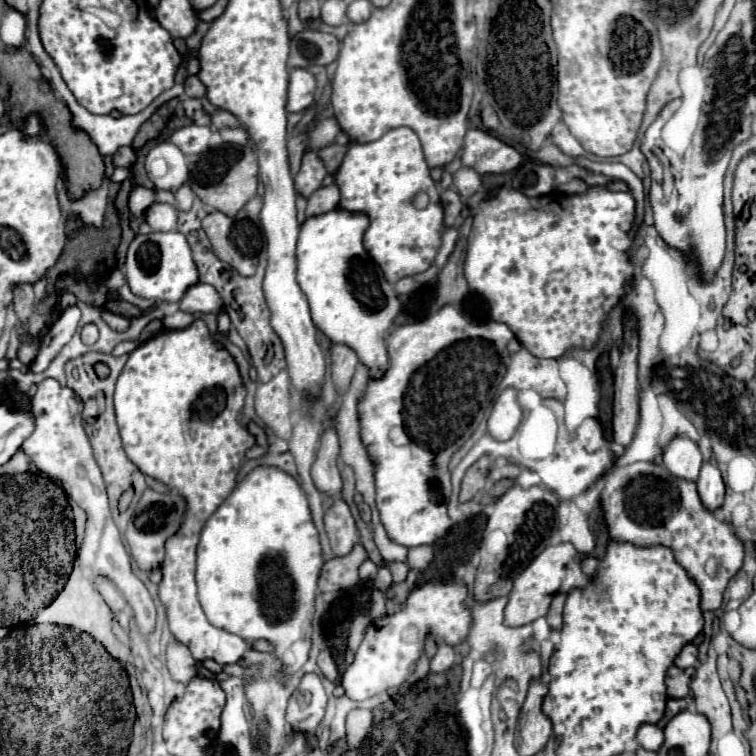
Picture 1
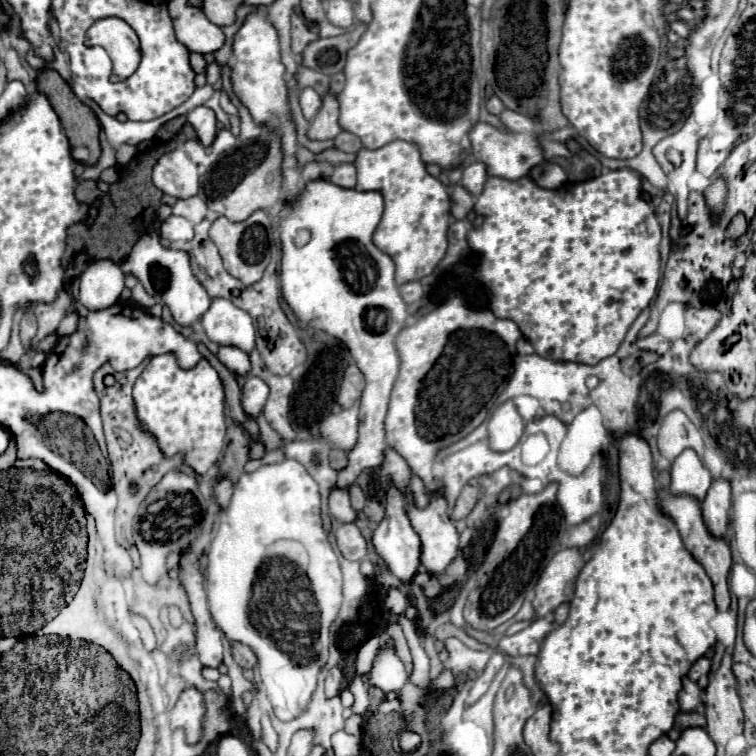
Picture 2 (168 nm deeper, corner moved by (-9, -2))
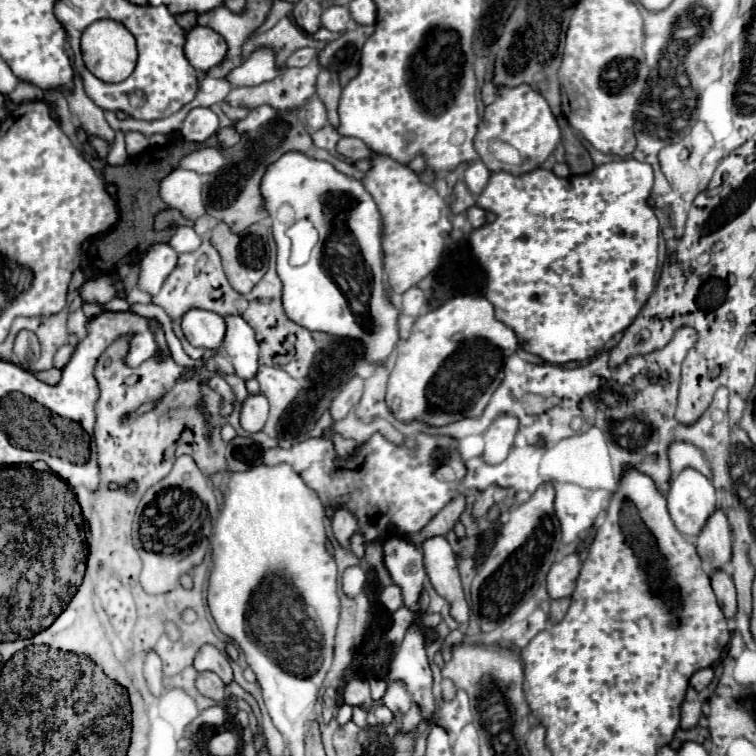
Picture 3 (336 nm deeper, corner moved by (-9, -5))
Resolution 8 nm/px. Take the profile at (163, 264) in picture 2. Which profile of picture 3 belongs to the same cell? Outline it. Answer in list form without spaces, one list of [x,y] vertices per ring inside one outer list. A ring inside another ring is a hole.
[[[189,311],[181,321],[187,341],[195,347],[217,351],[225,337],[225,319],[211,311]]]

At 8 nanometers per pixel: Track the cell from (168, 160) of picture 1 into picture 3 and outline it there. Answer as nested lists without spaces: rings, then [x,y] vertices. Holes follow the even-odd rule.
[[[175,169],[161,181],[161,199],[181,211],[181,215],[189,221],[205,215],[203,199],[201,199],[201,177],[195,171]]]

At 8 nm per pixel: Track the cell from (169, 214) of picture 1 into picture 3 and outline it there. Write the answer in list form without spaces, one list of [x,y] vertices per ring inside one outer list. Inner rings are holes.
[[[177,227],[175,235],[171,237],[169,245],[177,253],[191,253],[201,245],[201,237],[193,231],[193,227]]]

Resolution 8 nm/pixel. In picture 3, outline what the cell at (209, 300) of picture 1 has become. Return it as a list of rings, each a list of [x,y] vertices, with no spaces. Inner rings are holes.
[[[225,317],[227,333],[223,349],[231,357],[231,363],[235,367],[235,373],[247,381],[257,375],[257,357],[259,357],[259,345],[255,341],[253,329],[245,323],[241,317]]]

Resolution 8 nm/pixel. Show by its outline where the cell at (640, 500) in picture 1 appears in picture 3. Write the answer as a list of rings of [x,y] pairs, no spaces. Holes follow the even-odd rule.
[[[721,569],[721,571],[715,571],[713,577],[711,577],[711,583],[713,583],[713,591],[717,595],[717,601],[725,613],[727,619],[733,619],[735,613],[737,613],[737,599],[735,599],[735,585],[733,585],[733,579]]]

